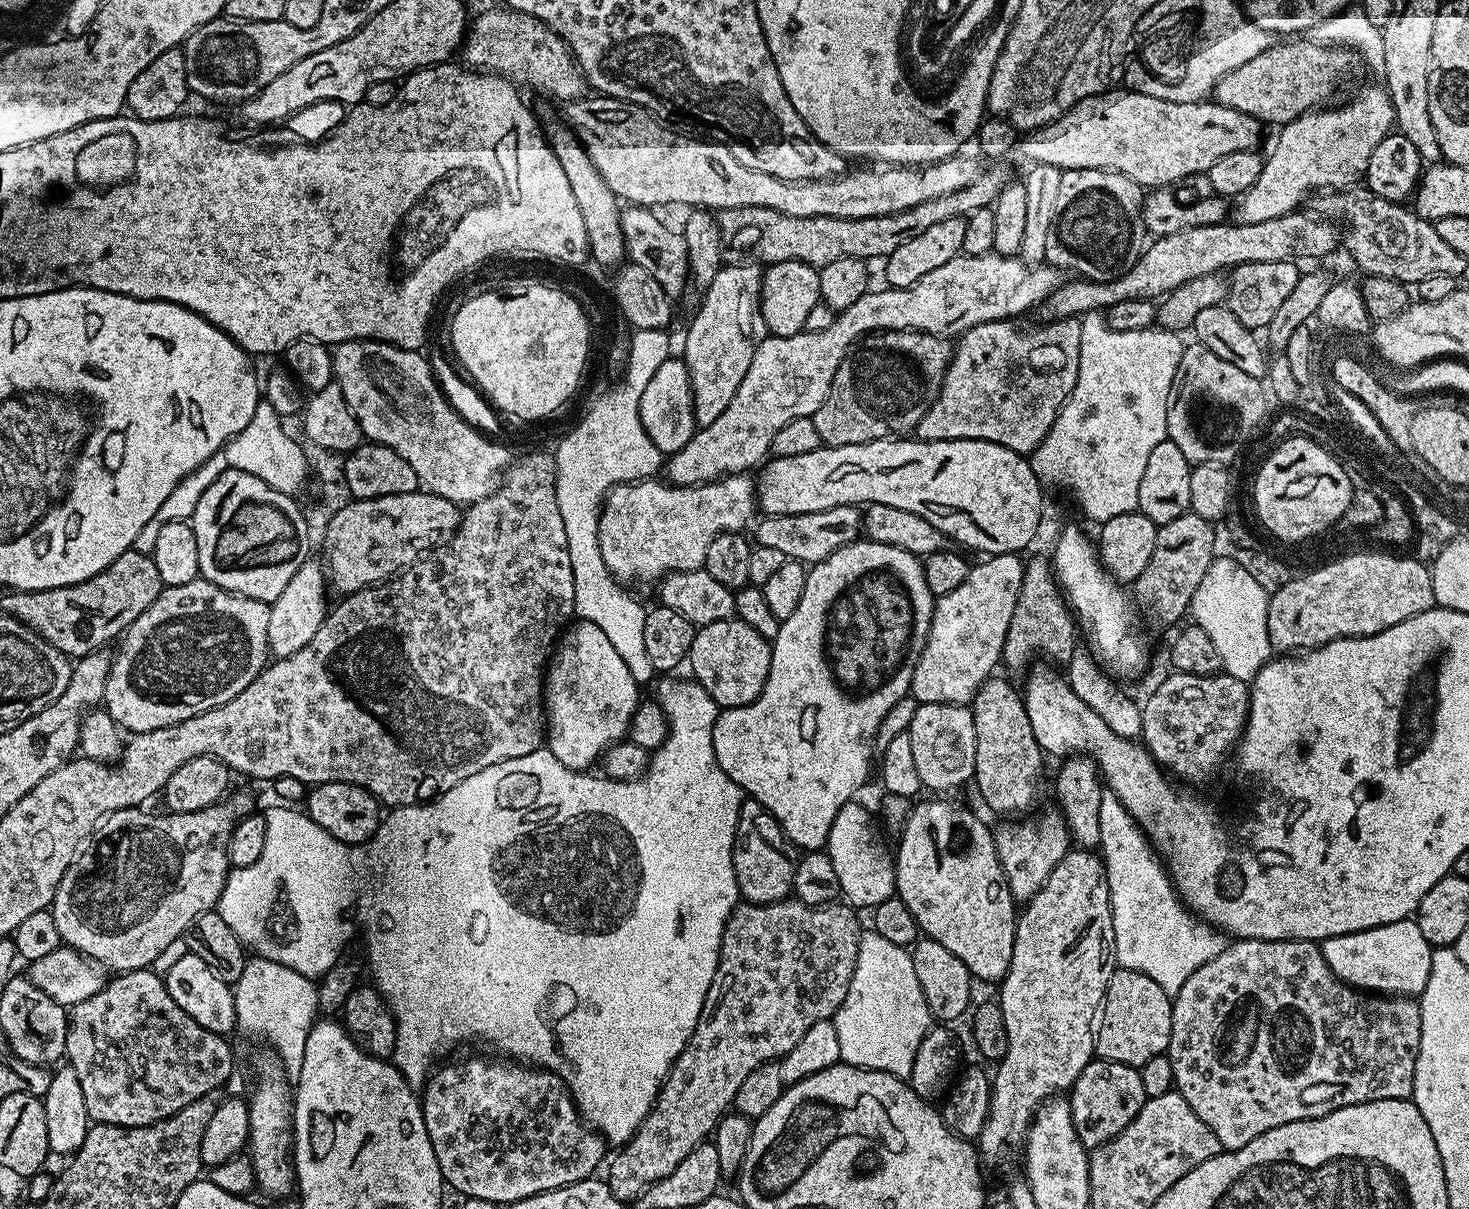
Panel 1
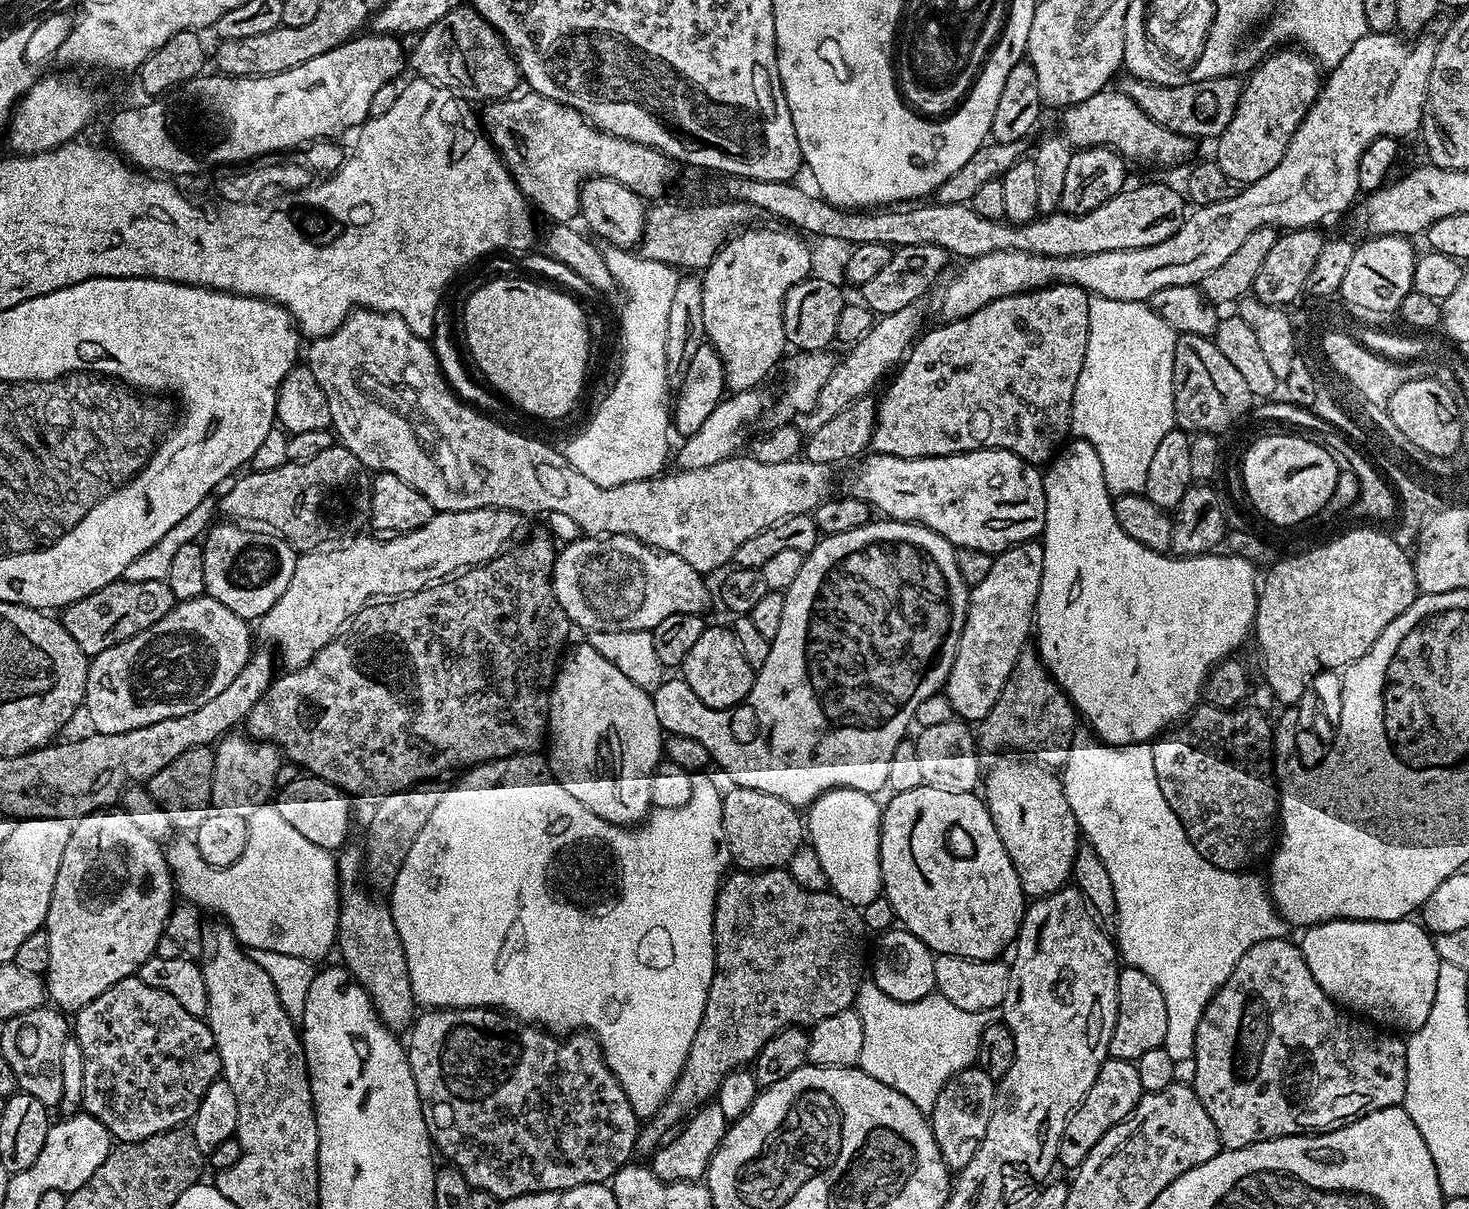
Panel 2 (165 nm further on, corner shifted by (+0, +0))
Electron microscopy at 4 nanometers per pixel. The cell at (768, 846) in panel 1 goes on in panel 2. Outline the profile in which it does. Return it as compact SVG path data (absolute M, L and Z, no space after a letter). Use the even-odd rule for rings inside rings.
M729 787L723 793L722 826L726 830L728 855L737 869L764 872L767 868L784 868L794 858L794 850L806 840L806 824L794 806L762 794L762 790Z

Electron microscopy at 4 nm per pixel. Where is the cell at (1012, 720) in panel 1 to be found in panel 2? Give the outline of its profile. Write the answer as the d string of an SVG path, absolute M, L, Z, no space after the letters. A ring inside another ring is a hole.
M1004 762L1001 766L992 767L984 776L982 798L991 814L994 828L1002 839L1006 852L1010 855L1011 864L1018 874L1019 884L1023 888L1025 897L1040 899L1065 887L1071 879L1073 862L1082 833L1077 826L1074 812L1070 810L1061 777L1051 769L1043 768L1036 763L1026 764L1026 766L1017 766L1014 762Z

